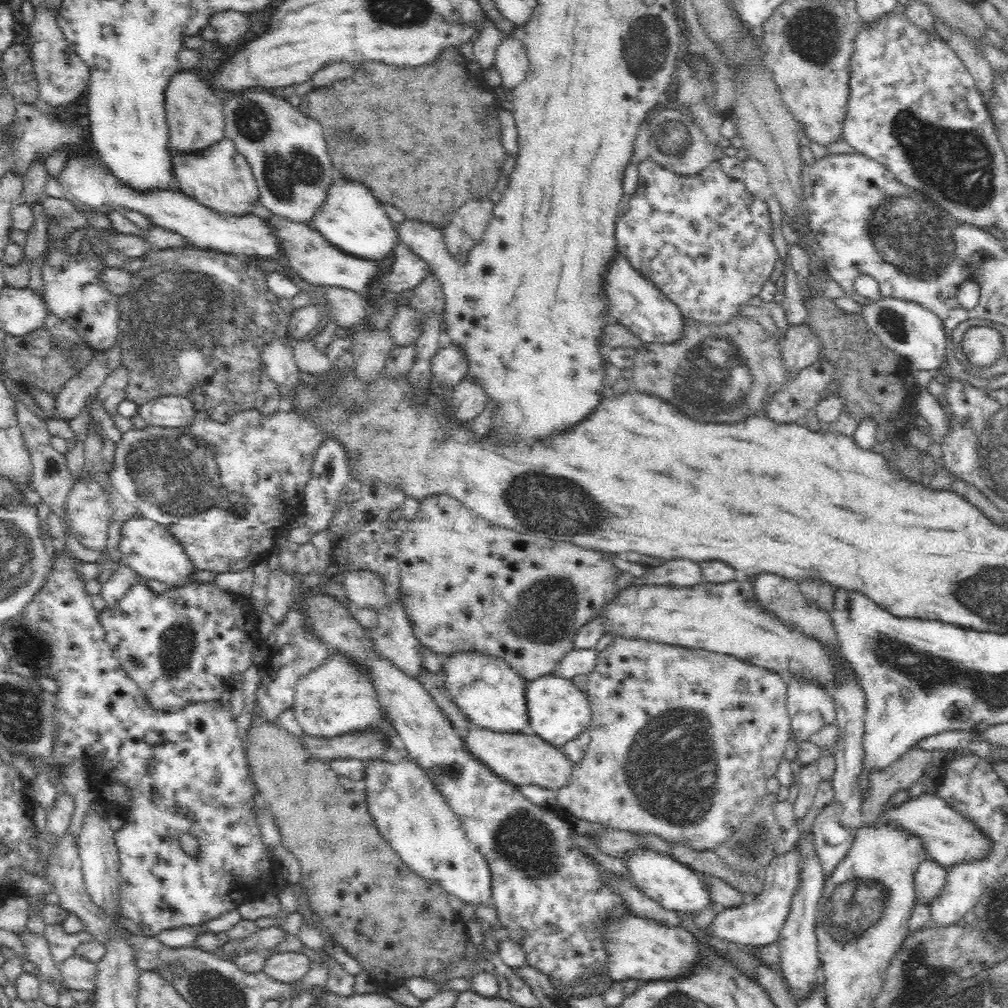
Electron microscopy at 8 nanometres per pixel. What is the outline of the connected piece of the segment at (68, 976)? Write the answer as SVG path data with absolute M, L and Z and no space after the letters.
M78 954L66 958L59 966L59 974L66 986L78 990L95 990L97 964Z

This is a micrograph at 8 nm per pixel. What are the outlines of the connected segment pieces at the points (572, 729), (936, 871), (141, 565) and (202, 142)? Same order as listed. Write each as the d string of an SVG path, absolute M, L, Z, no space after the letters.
M548 674L527 681L523 691L527 726L546 744L560 748L566 741L578 736L589 726L589 706L585 693L576 688L571 680Z
M930 858L921 860L920 866L914 872L913 880L917 900L931 903L933 898L940 894L945 878L946 870L944 866Z
M146 517L124 521L120 529L118 546L117 553L121 557L121 562L135 569L138 574L166 582L170 586L187 584L185 578L193 567L181 543L162 523Z
M180 68L171 76L165 90L163 102L165 121L167 124L168 147L188 153L205 149L223 140L224 117L223 105L216 96L216 86L204 80L194 70Z

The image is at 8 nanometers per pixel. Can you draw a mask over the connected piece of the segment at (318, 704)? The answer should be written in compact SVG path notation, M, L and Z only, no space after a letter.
M336 655L326 659L318 670L298 680L291 709L295 723L305 736L331 737L370 725L380 725L386 733L393 733L391 726L381 716L372 685L359 670Z

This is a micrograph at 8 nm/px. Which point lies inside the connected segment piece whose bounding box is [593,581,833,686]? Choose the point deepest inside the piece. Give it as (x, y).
(724, 618)

